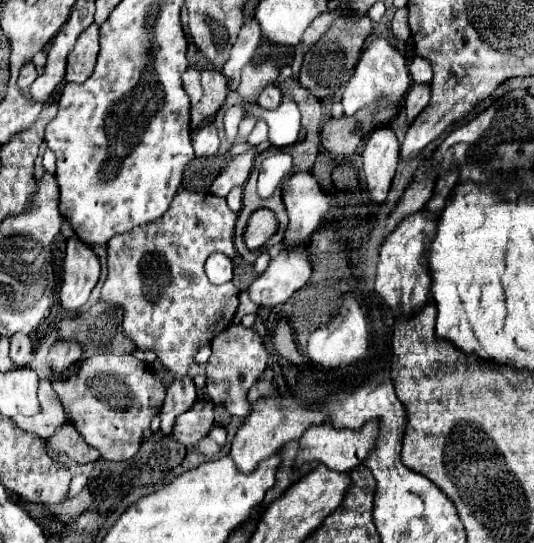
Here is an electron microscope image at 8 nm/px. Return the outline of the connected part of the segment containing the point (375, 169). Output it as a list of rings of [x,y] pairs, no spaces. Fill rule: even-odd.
[[[390,126],[376,128],[376,132],[370,134],[366,148],[362,152],[364,158],[364,176],[366,186],[370,192],[370,198],[374,202],[384,202],[390,182],[396,172],[398,164],[398,138]]]

